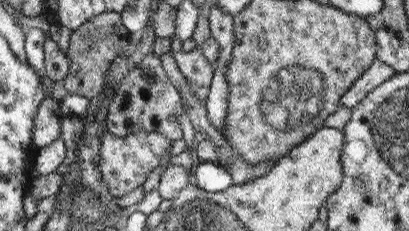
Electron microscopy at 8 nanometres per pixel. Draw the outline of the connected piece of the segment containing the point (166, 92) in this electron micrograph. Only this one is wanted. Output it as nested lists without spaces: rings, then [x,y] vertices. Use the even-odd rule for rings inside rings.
[[[149,52],[117,86],[117,92],[107,106],[105,126],[107,132],[117,138],[133,136],[135,132],[149,132],[149,134],[163,134],[165,138],[175,142],[183,138],[179,126],[179,118],[183,114],[185,108],[179,90],[171,84],[165,70],[161,68],[161,58]]]

